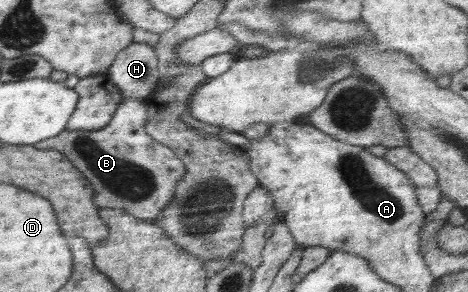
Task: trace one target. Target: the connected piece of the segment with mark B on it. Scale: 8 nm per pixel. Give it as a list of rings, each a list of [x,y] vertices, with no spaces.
[[[125,99],[117,106],[111,122],[98,131],[63,130],[55,137],[37,142],[34,146],[40,150],[60,151],[93,186],[93,202],[100,208],[125,210],[138,220],[153,222],[161,214],[161,210],[171,202],[175,194],[177,182],[185,174],[184,163],[171,148],[154,140],[144,131],[147,118],[147,103],[139,99]]]

